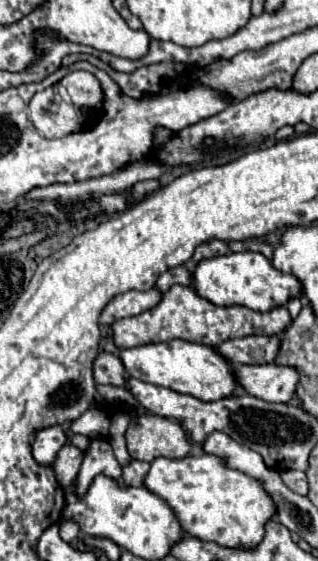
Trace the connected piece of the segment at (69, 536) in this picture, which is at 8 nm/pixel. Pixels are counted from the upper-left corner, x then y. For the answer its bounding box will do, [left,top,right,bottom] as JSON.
[60,520,80,542]

